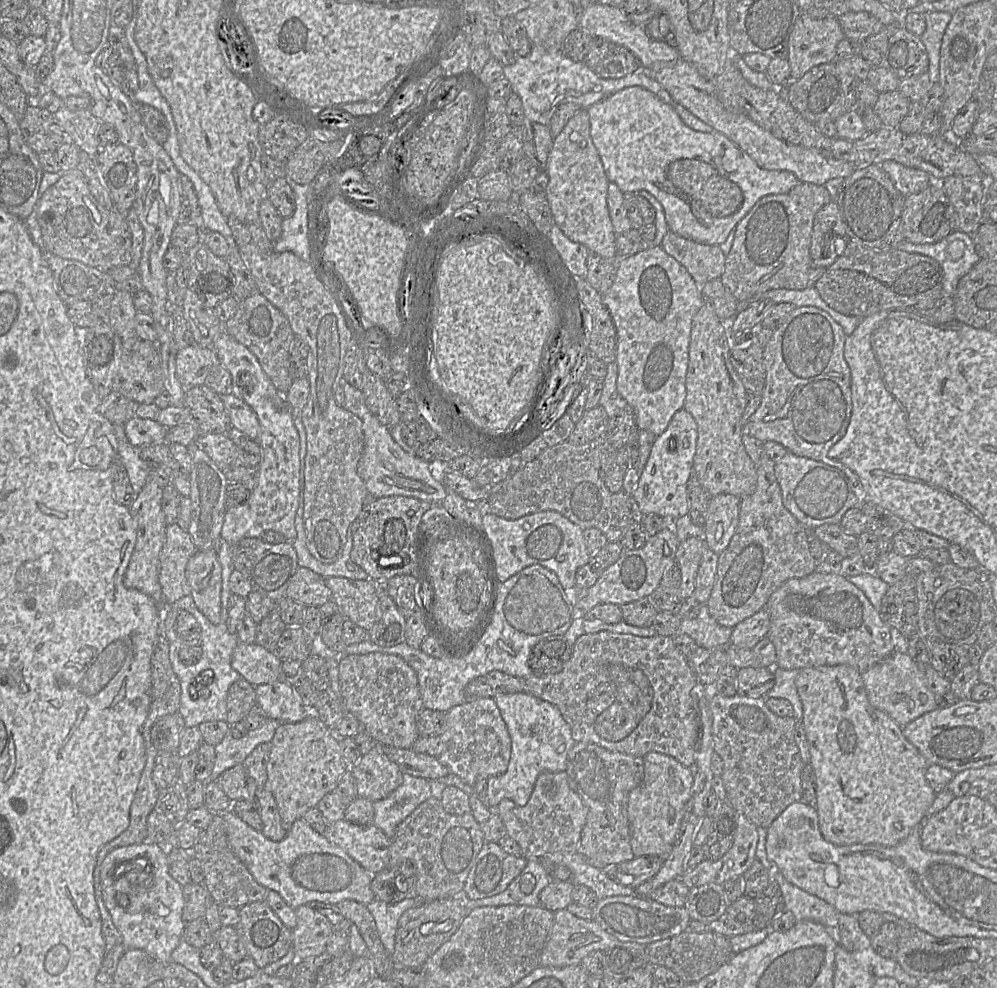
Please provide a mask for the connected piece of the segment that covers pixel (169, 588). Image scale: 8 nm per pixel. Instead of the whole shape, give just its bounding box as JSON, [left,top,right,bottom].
[159,524,196,606]

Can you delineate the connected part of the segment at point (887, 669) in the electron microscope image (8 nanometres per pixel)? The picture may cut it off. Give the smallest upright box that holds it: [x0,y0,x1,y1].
[861,649,937,727]

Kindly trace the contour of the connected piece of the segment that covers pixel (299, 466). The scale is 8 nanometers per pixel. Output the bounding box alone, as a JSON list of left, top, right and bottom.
[213,330,304,544]

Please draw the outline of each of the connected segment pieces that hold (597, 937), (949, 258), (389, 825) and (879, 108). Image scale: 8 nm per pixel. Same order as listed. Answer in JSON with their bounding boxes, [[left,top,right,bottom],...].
[[540,908,620,968],[896,230,981,298],[373,773,430,838],[873,90,912,127]]

